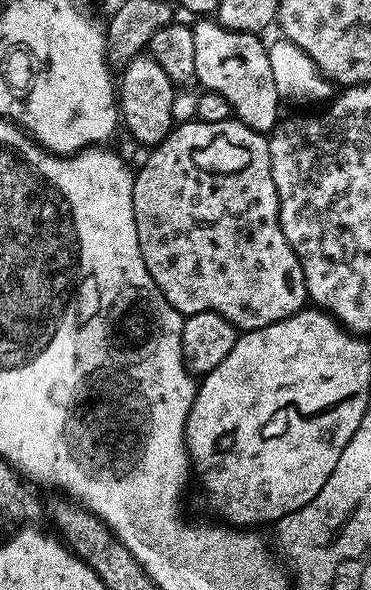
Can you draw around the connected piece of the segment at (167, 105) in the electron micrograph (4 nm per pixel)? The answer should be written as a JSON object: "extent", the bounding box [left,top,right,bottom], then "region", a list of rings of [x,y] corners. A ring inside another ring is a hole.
{"extent":[118,53,177,145],"region":[[[147,53],[135,55],[118,75],[118,115],[122,127],[140,143],[155,145],[163,141],[172,131],[174,120],[171,115],[177,88],[172,79],[166,77],[162,65]]]}

